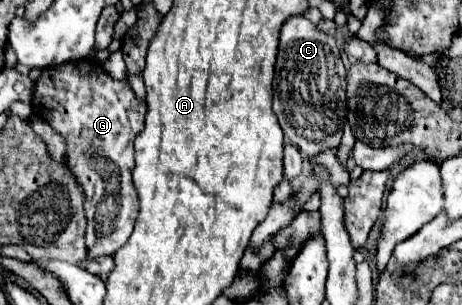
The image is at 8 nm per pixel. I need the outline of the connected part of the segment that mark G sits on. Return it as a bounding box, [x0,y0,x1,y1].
[33,58,147,258]

